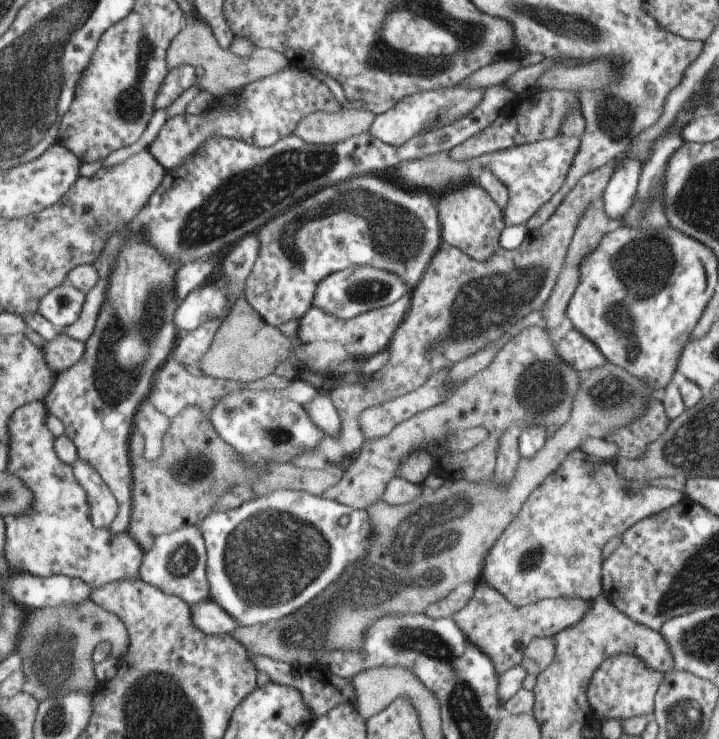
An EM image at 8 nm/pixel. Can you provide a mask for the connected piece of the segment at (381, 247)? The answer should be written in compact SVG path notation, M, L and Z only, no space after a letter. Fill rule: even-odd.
M371 173L351 177L334 186L319 189L290 211L275 217L255 232L260 242L260 251L243 294L265 321L274 327L291 320L301 321L312 309L314 292L319 282L328 274L352 266L367 265L392 272L402 280L407 287L407 293L413 290L413 284L424 274L423 268L417 264L427 262L434 256L433 252L437 252L440 224L437 224L438 214L435 214L435 206L429 193L421 189L419 192L409 192L395 186L393 181L397 180L385 180L371 176Z

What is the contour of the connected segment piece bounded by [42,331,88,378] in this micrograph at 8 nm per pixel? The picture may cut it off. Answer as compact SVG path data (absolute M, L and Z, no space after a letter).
M58 331L57 336L51 342L45 342L42 351L57 378L61 373L75 366L84 357L88 348L86 343L70 337L63 331Z

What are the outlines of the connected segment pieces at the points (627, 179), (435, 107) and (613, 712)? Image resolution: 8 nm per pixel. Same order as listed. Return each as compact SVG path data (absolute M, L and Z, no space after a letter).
M619 155L617 158L613 162L619 164L604 189L603 198L601 198L606 217L613 224L615 222L620 224L620 216L630 208L640 171L640 162L635 157Z
M449 87L446 89L421 91L397 101L391 109L374 116L367 132L385 144L398 147L418 134L427 134L439 130L442 125L451 124L468 115L483 100L485 89L469 89L467 87Z
M621 653L620 655L609 657L609 662L605 662L605 666L601 666L601 670L595 670L591 680L588 682L587 702L588 706L591 707L590 720L595 720L595 717L603 721L611 720L611 718L622 721L631 717L651 717L655 709L655 696L659 692L661 682L663 682L663 674L649 668L634 654Z

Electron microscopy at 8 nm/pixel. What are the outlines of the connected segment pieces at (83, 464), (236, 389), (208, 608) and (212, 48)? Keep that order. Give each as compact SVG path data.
M79 459L74 473L77 482L88 492L93 524L98 529L111 526L119 516L120 504L109 485L87 461Z
M175 357L168 358L165 364L154 377L154 388L147 400L154 404L159 412L166 414L170 419L176 417L179 413L183 413L188 404L199 405L208 414L212 413L213 407L223 398L243 392L243 384L241 381L233 379L220 379L209 375L201 374L194 376L185 368L182 362Z
M211 599L190 606L193 624L205 634L219 636L231 634L239 625L236 619Z
M199 18L184 25L184 29L168 48L167 60L171 70L183 65L203 68L205 75L201 84L216 98L225 97L230 90L241 90L246 84L271 76L292 64L284 54L273 49L256 48L247 57L235 55L235 52L230 52L219 44L210 25Z

